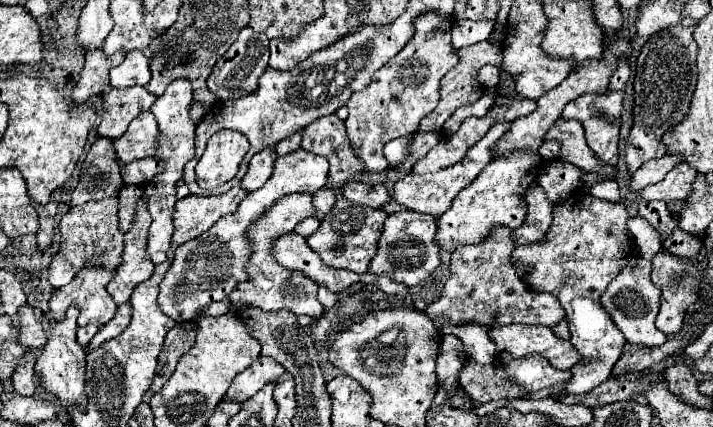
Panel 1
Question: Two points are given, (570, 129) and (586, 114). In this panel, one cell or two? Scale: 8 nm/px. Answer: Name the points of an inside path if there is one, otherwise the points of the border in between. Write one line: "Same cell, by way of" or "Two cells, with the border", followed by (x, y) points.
Two cells, with the border (562, 117), (565, 117), (567, 120), (575, 119), (581, 122), (589, 148), (593, 150), (600, 161), (609, 166), (616, 167)

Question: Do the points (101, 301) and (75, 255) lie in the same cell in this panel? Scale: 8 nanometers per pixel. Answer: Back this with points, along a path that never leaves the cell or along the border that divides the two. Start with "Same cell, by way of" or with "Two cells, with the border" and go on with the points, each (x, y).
Two cells, with the border (54, 289), (66, 286), (67, 284), (69, 284), (69, 282), (72, 282), (73, 278), (83, 269), (86, 259), (95, 258)

